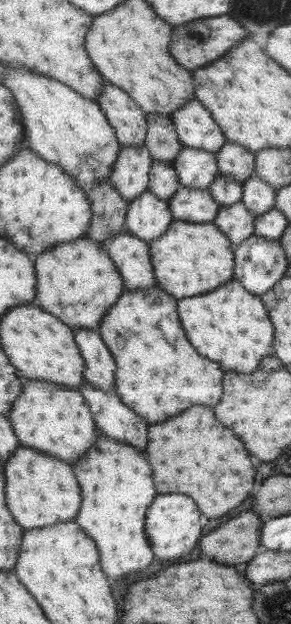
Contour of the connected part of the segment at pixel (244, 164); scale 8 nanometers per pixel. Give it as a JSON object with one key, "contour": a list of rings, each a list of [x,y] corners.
{"contour":[[[225,141],[223,148],[216,152],[217,166],[220,174],[230,176],[235,182],[243,184],[249,177],[254,175],[254,154],[249,152],[243,145]]]}

